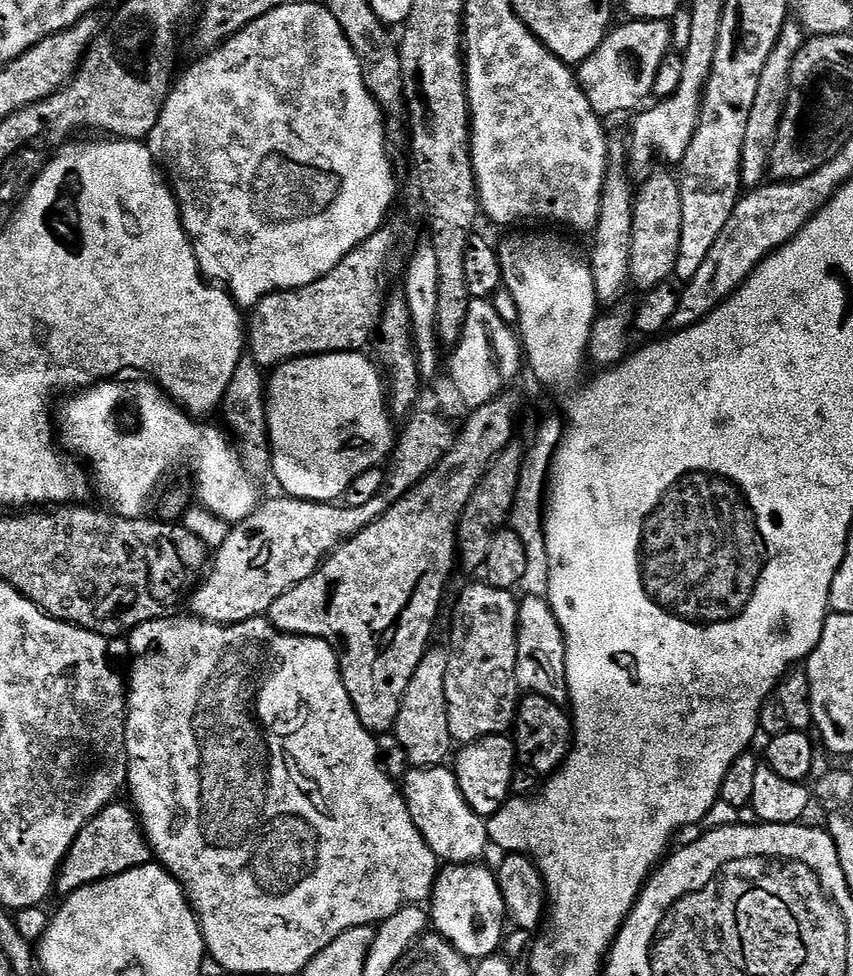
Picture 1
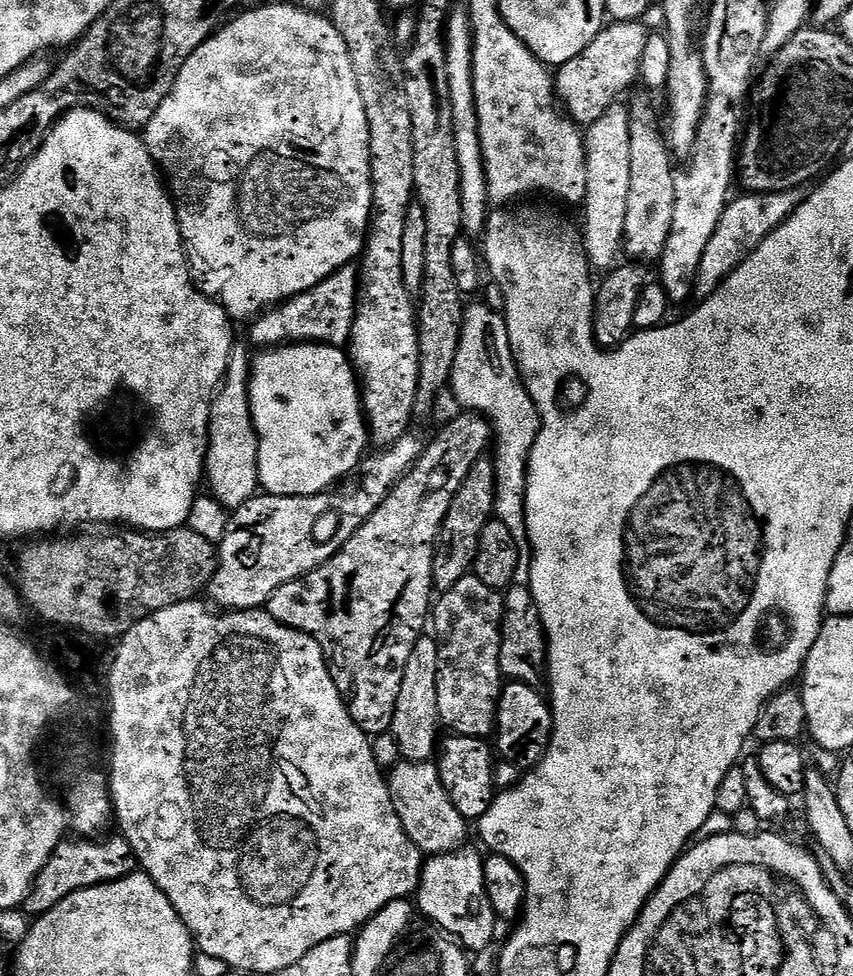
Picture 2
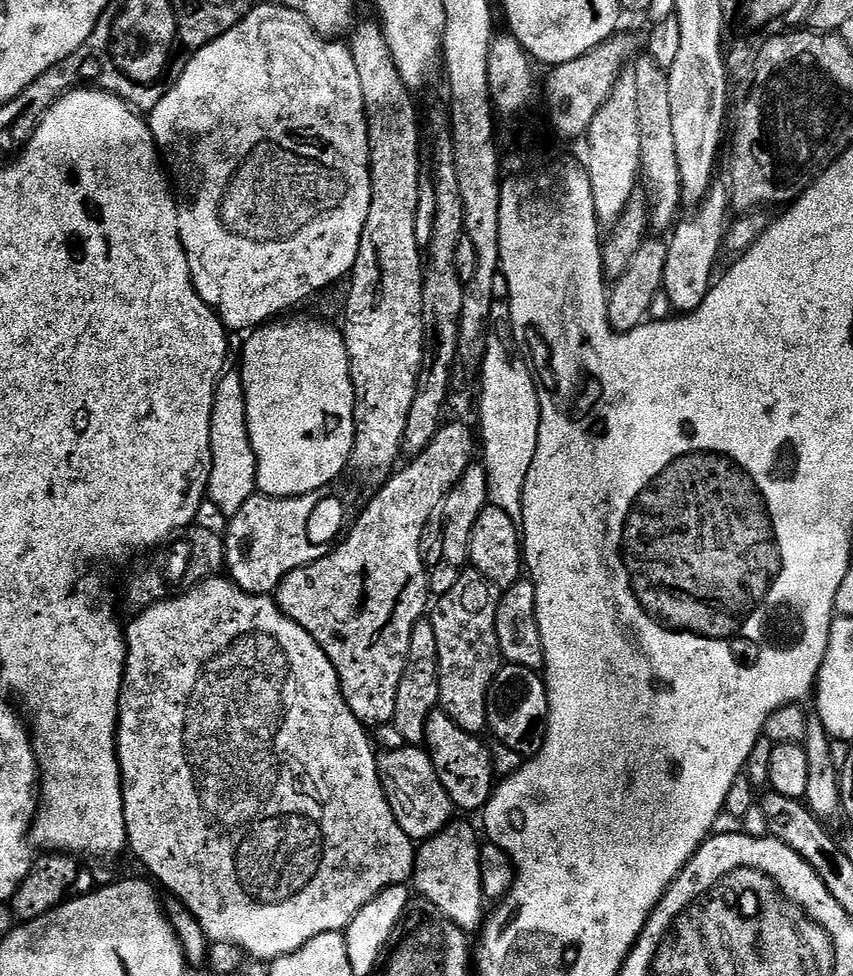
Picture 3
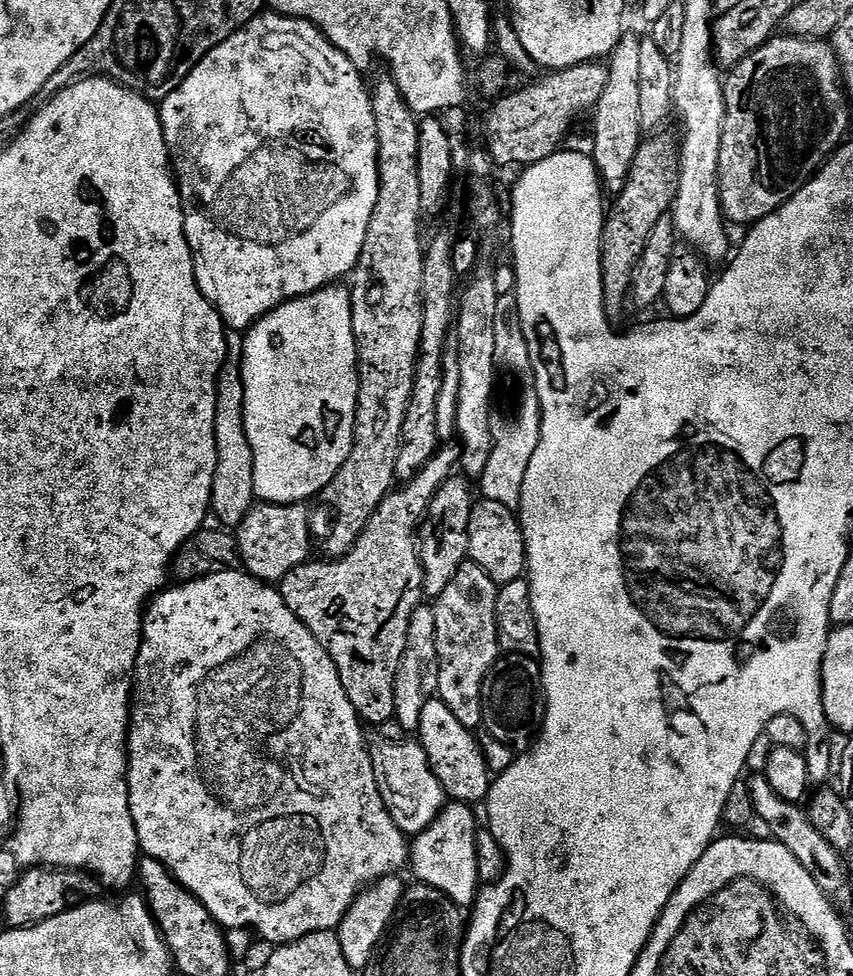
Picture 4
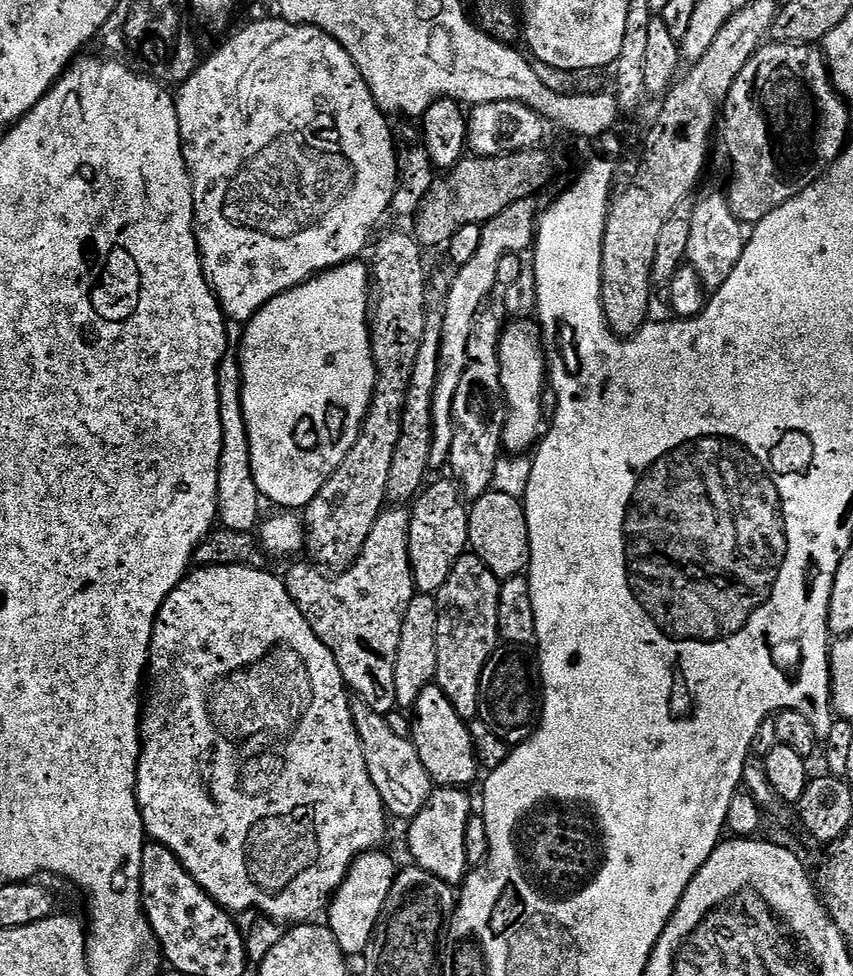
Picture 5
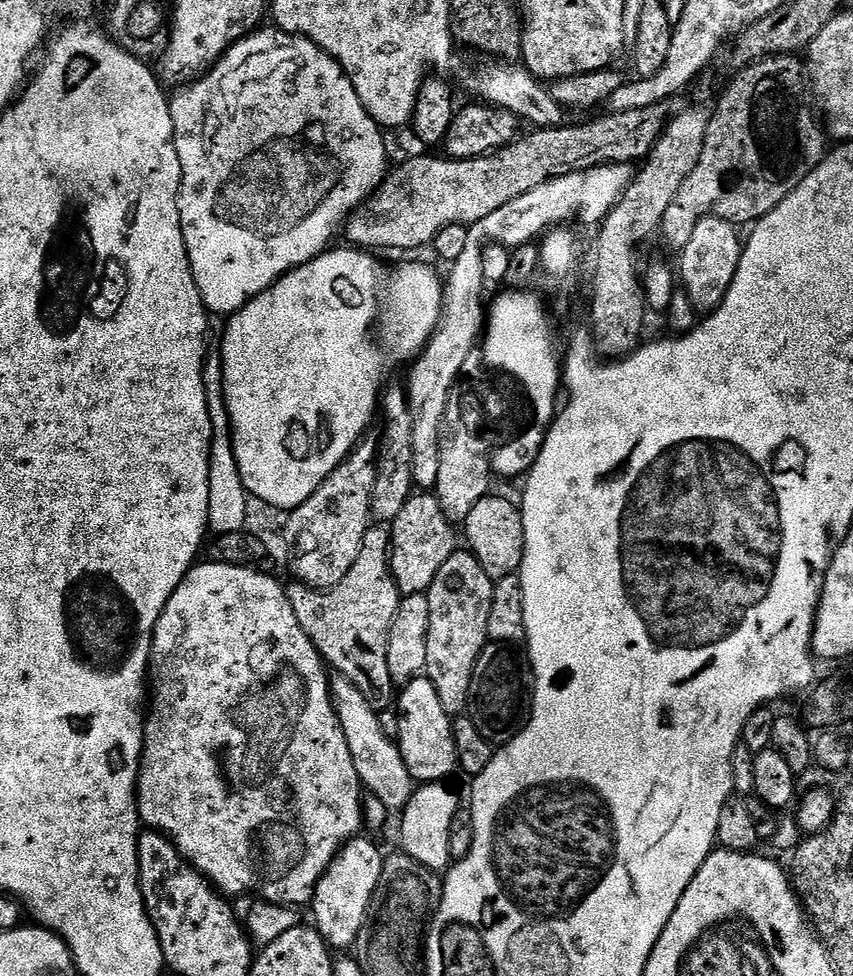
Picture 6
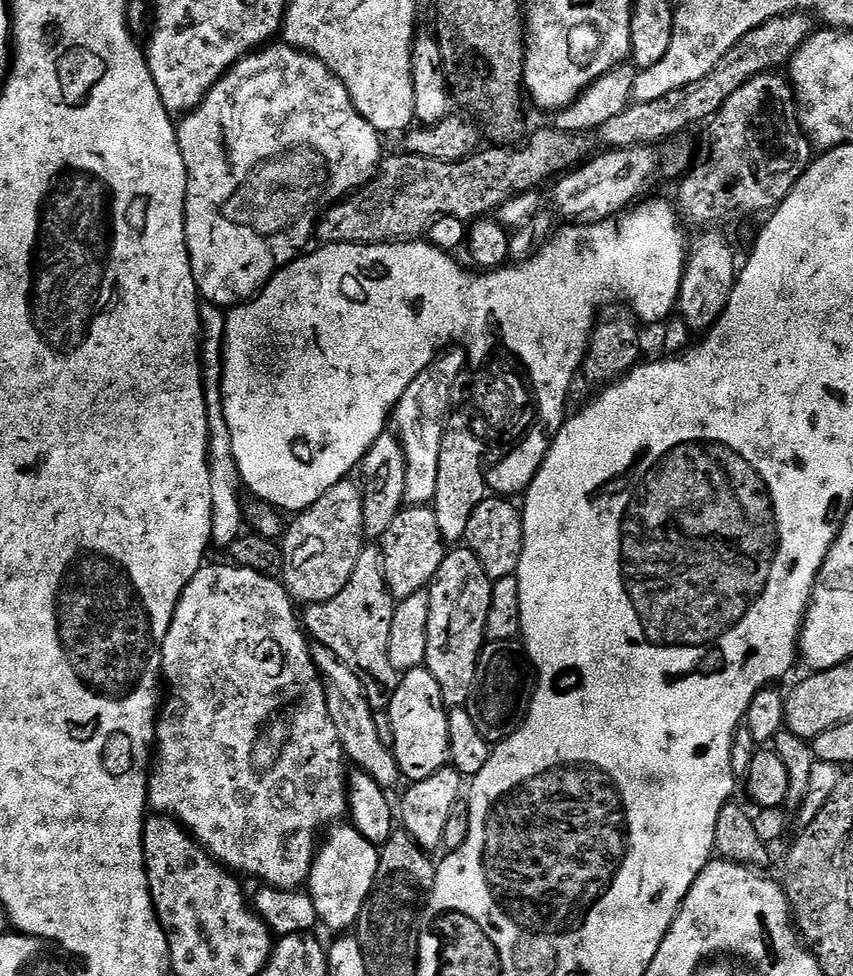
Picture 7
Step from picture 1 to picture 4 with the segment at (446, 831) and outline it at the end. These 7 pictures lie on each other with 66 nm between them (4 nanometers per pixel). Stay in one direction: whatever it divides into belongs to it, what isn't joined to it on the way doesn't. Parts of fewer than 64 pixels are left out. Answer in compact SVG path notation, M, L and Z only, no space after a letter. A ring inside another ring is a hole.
M419 743L386 744L375 748L370 754L370 766L374 782L380 788L380 794L391 808L389 812L395 824L406 836L415 836L426 828L444 807L446 797L444 788L428 765L425 750Z

